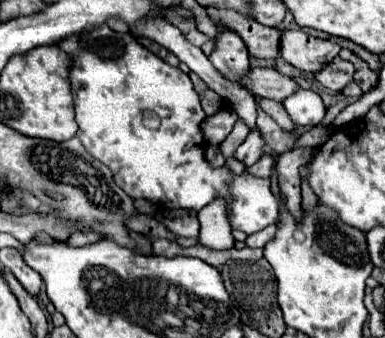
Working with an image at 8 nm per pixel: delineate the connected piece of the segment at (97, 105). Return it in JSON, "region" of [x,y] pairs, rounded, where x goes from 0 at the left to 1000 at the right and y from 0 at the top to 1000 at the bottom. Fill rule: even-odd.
{"region":[[[265,71],[249,89],[187,101],[171,118],[156,118],[145,136],[166,148],[187,178],[177,231],[197,308],[197,402],[249,473],[260,473],[291,503],[296,533],[327,574],[338,574],[343,586],[379,586],[421,604],[436,598],[436,615],[494,621],[519,621],[530,615],[530,604],[545,604],[556,580],[577,580],[587,592],[597,663],[608,680],[660,692],[701,663],[717,663],[722,598],[701,568],[696,527],[660,527],[639,509],[608,521],[587,497],[551,497],[530,473],[530,438],[514,438],[530,426],[514,367],[535,337],[519,320],[519,290],[504,272],[488,219],[478,219],[468,201],[447,201],[405,160],[379,148],[338,95],[296,95],[281,71]]]}

